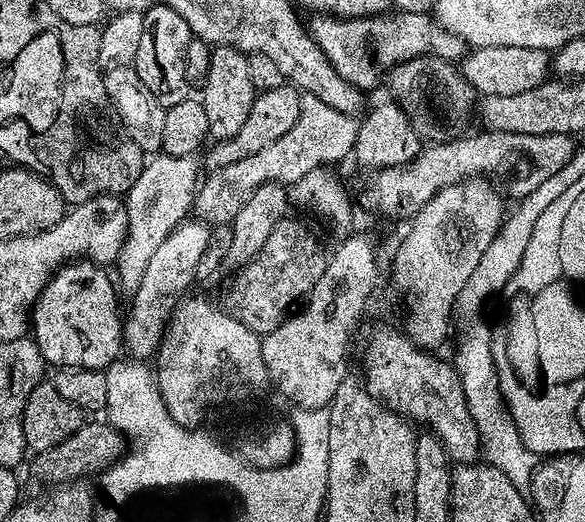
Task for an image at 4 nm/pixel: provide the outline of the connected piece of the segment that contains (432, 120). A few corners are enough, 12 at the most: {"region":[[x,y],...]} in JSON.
{"region":[[401,60],[386,85],[413,128],[443,142],[478,93],[453,61]]}

